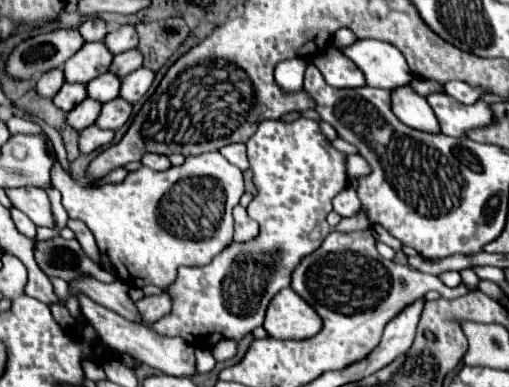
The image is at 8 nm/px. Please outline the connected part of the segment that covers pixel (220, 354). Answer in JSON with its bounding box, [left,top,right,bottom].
[211,340,237,362]

